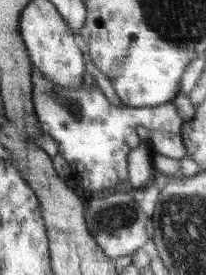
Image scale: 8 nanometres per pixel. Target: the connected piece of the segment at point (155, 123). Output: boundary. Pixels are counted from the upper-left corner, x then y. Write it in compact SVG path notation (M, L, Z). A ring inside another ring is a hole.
M32 66L35 78L34 105L39 128L45 136L51 136L58 144L58 155L64 157L78 177L78 185L84 191L102 191L116 188L129 181L127 158L130 151L142 143L136 134L138 125L147 130L162 130L180 133L183 117L176 111L174 101L157 107L128 107L112 105L106 95L95 85L82 84L65 88L50 81L38 68Z

